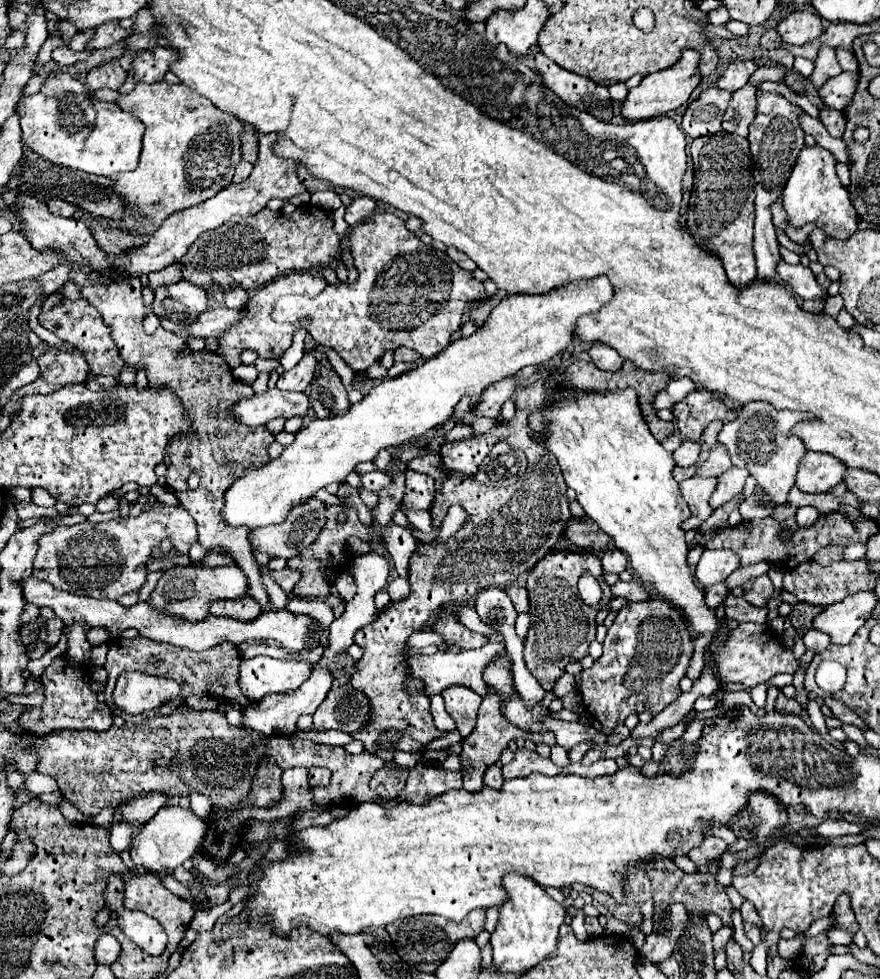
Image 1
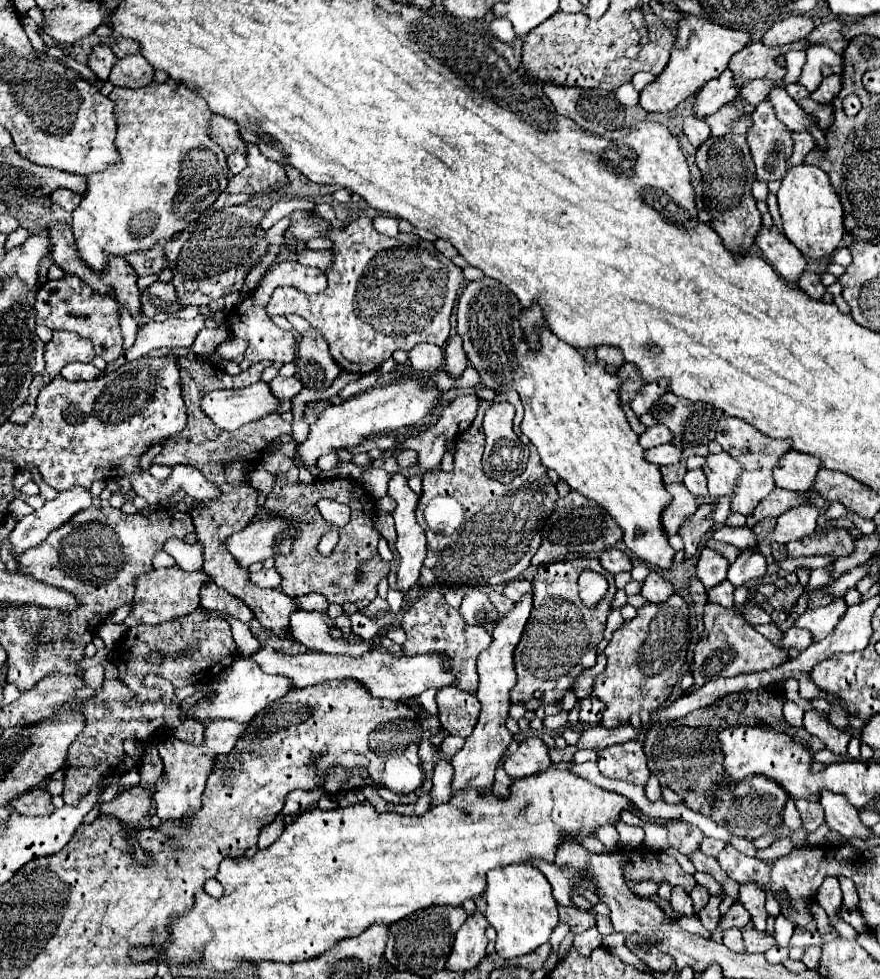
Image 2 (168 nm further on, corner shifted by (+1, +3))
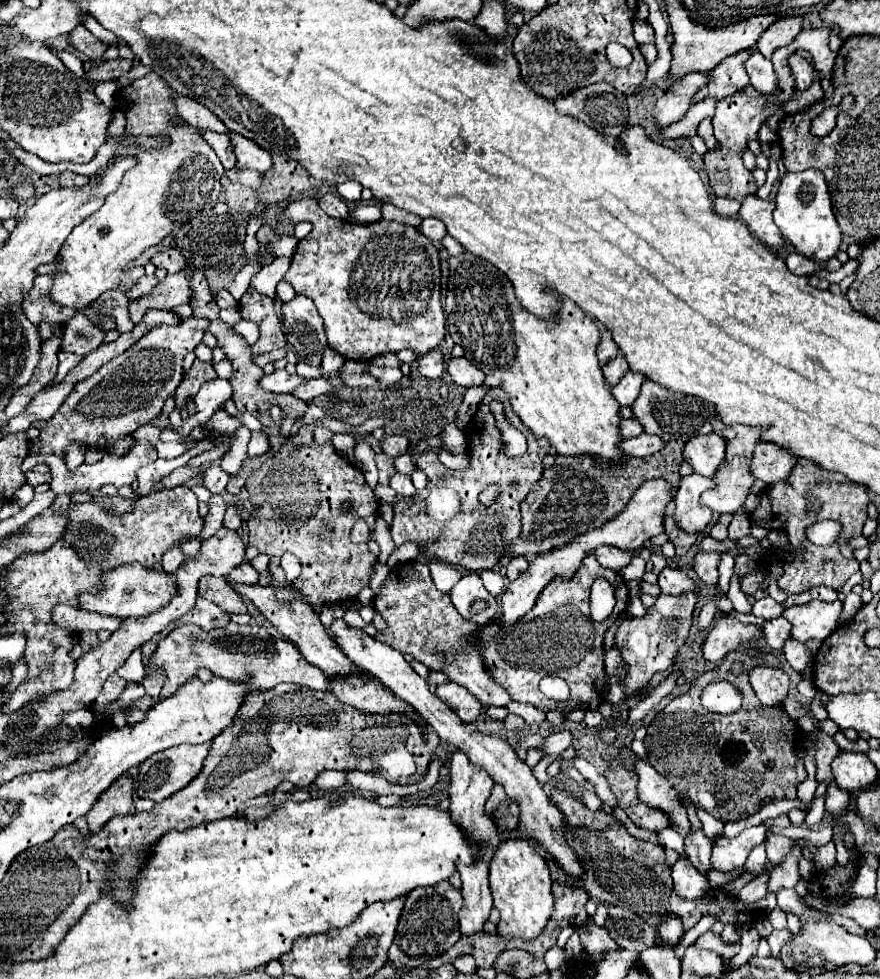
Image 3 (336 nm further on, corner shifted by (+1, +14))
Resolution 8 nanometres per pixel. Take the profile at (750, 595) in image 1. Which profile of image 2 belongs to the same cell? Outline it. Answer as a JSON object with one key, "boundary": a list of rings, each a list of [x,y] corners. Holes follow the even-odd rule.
{"boundary":[[[744,549],[738,555],[736,563],[730,565],[728,581],[734,587],[740,587],[740,585],[748,583],[750,579],[760,579],[764,575],[766,575],[766,559],[762,557],[762,553],[754,553],[754,551]]]}

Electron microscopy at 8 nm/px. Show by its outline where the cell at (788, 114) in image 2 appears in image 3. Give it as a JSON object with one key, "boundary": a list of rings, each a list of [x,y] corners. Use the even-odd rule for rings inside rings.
{"boundary":[[[754,50],[746,60],[746,72],[750,76],[750,84],[758,92],[762,94],[776,92],[776,74],[772,70],[772,62],[766,60],[758,50]]]}

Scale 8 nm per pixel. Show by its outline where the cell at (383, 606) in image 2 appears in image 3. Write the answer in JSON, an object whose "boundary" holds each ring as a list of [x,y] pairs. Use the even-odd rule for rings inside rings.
{"boundary":[[[376,562],[376,568],[374,568],[374,572],[370,574],[370,588],[372,588],[374,594],[378,594],[380,586],[382,586],[382,582],[386,580],[388,574],[390,574],[390,566]]]}

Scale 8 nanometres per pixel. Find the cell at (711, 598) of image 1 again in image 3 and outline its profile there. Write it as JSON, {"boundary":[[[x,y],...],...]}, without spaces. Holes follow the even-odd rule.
{"boundary":[[[722,614],[720,618],[716,618],[714,626],[710,628],[708,632],[708,638],[702,646],[702,652],[704,652],[704,660],[712,662],[712,664],[718,664],[730,650],[750,642],[750,644],[756,644],[758,640],[758,628],[756,626],[746,626],[746,624],[740,624],[736,618],[728,616],[728,614]]]}

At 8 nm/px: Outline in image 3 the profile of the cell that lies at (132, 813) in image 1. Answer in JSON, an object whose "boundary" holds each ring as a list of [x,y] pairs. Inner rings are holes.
{"boundary":[[[126,774],[116,778],[116,782],[112,782],[108,790],[104,790],[104,794],[96,800],[92,810],[86,814],[90,832],[98,832],[104,826],[104,822],[108,822],[118,814],[130,814],[132,794],[134,794],[132,780]]]}

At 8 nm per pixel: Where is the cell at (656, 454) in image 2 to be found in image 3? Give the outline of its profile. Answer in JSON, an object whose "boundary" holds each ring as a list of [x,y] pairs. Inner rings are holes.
{"boundary":[[[640,434],[636,438],[630,440],[622,440],[620,442],[620,450],[624,450],[624,456],[636,456],[636,458],[644,458],[654,454],[656,450],[660,450],[664,446],[664,442],[652,434]]]}

